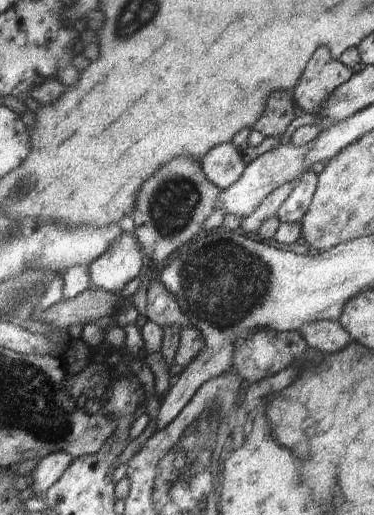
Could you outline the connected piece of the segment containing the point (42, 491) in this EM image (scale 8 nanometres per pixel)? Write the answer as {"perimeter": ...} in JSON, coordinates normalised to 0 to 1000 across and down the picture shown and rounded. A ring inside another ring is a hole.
{"perimeter":[[[144,878],[118,887],[75,928],[88,959],[118,967],[201,893],[182,878]]]}

